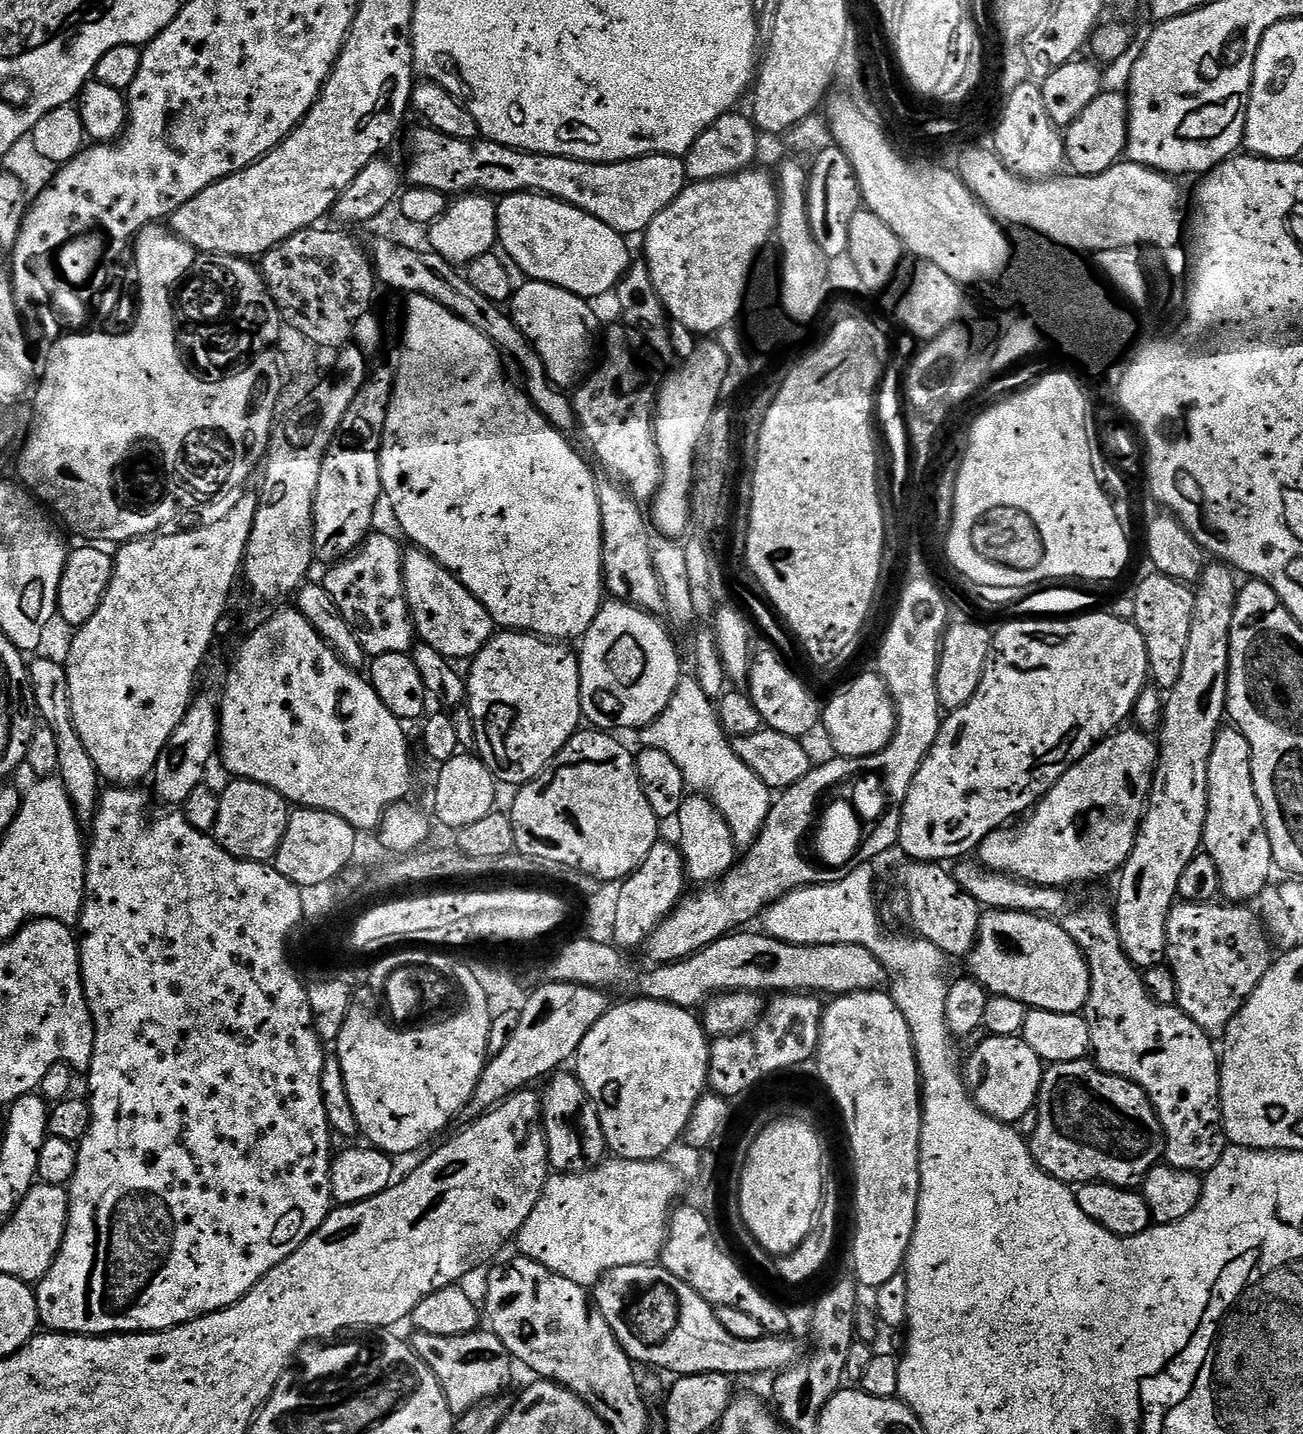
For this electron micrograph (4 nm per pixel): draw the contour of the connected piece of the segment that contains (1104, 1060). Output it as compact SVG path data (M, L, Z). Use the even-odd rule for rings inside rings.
M1092 904L1089 908L1080 908L1069 911L1063 917L1062 923L1064 929L1070 934L1070 938L1080 947L1080 952L1084 955L1084 961L1088 963L1088 973L1090 974L1090 994L1088 1001L1085 1002L1082 1009L1082 1015L1086 1026L1090 1030L1090 1042L1092 1043L1091 1055L1094 1057L1096 1067L1104 1072L1108 1072L1112 1076L1121 1076L1130 1082L1134 1082L1143 1092L1148 1095L1152 1103L1152 1109L1156 1111L1156 1116L1160 1120L1160 1124L1164 1128L1164 1149L1163 1159L1171 1168L1179 1171L1190 1171L1197 1174L1206 1174L1216 1165L1222 1158L1226 1147L1226 1137L1224 1135L1224 1119L1220 1113L1220 1061L1218 1059L1218 1048L1212 1045L1213 1037L1201 1030L1199 1026L1188 1017L1179 1006L1171 1004L1160 1004L1148 992L1145 984L1145 977L1142 975L1141 969L1135 968L1130 962L1130 958L1126 958L1126 954L1122 950L1122 942L1118 938L1118 930L1116 929L1116 918L1111 907L1108 908L1104 904Z

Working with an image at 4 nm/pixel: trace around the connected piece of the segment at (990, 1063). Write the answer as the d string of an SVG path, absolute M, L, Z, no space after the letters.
M985 1035L983 1039L973 1050L972 1057L966 1060L966 1080L974 1086L976 1106L990 1118L1004 1124L1019 1125L1019 1120L1027 1112L1029 1115L1040 1099L1046 1065L1020 1036Z

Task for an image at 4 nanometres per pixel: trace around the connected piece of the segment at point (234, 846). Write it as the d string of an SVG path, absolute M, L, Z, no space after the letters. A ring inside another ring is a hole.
M239 778L229 781L224 792L222 788L219 793L218 822L214 829L216 843L239 860L271 861L286 834L290 815L288 801L265 784Z

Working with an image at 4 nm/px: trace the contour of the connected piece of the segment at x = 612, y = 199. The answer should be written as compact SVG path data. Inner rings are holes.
M420 126L420 129L412 136L412 149L408 152L408 172L406 168L406 180L411 187L429 188L430 190L440 191L445 194L511 194L513 192L538 192L546 196L552 196L555 200L565 200L567 204L572 204L576 208L580 208L586 214L590 214L594 218L598 218L602 222L606 222L606 226L610 226L614 231L621 234L629 234L628 232L643 233L650 226L650 222L656 215L666 206L670 206L670 202L674 202L674 198L678 198L678 194L686 187L686 177L684 175L684 162L679 156L639 156L637 160L620 160L616 164L591 164L585 160L571 160L565 156L539 156L536 152L519 152L516 148L507 148L501 144L495 144L492 140L459 140L458 138L450 138L441 132L435 132L427 126Z

